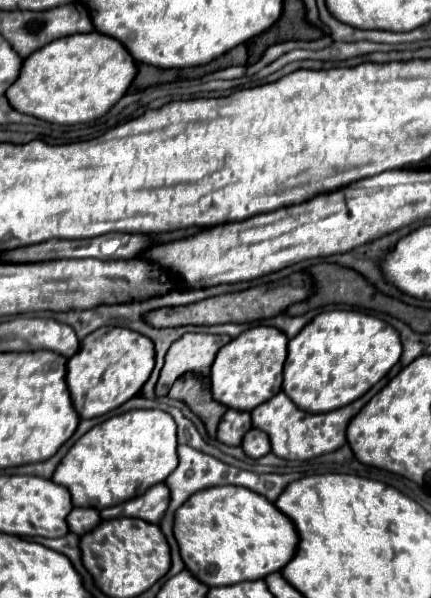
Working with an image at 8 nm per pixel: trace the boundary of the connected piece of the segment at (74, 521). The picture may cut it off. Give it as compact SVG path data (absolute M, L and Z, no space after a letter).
M73 508L71 514L67 516L69 530L75 532L77 536L87 534L99 522L101 522L101 516L99 516L99 510L95 510L95 508Z

